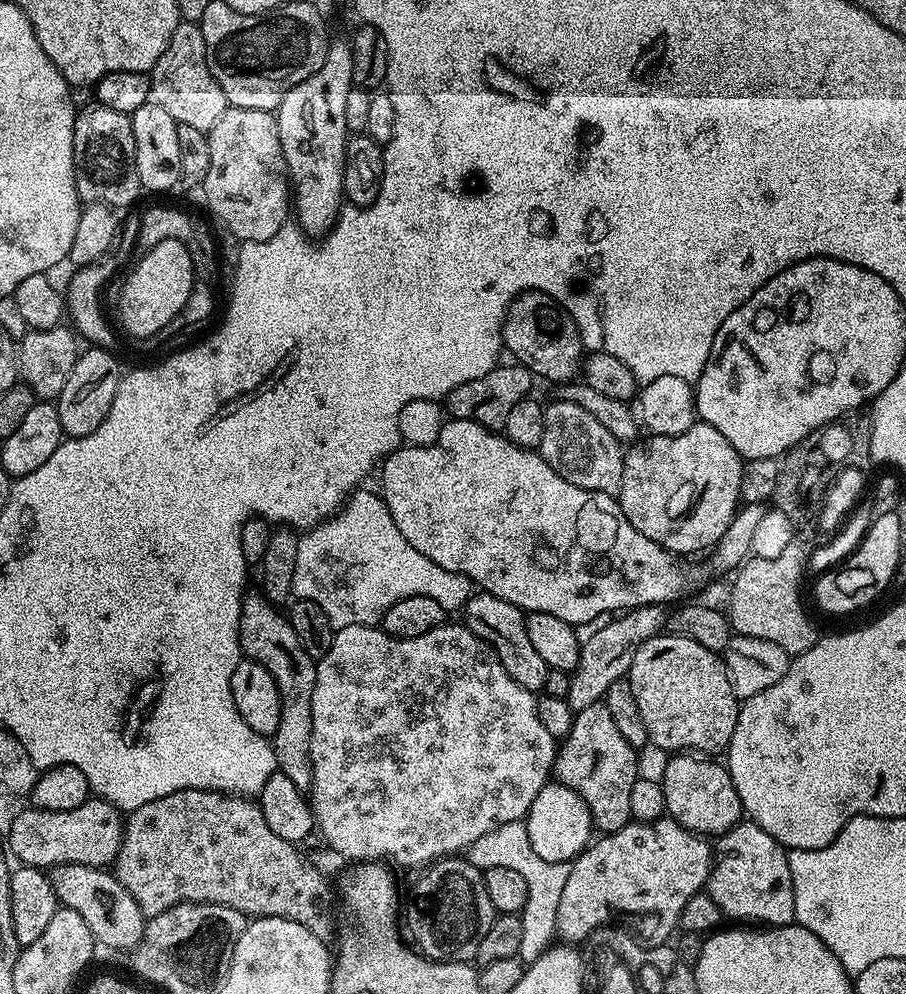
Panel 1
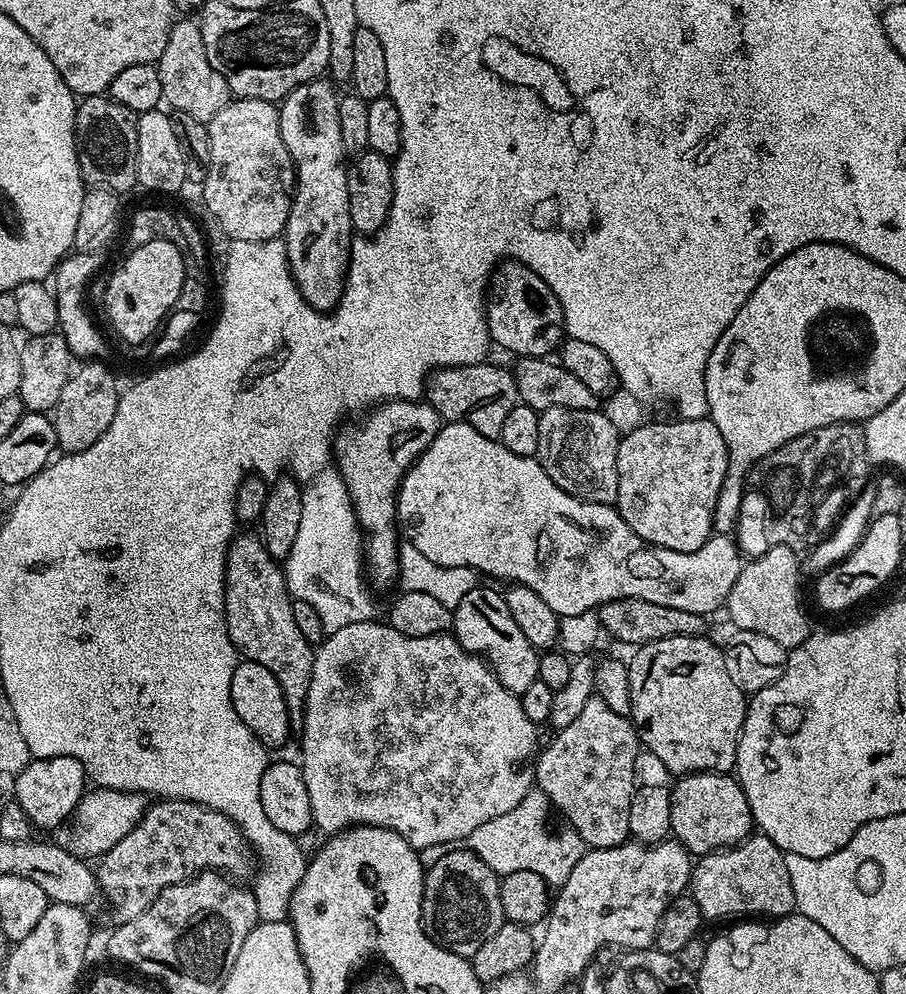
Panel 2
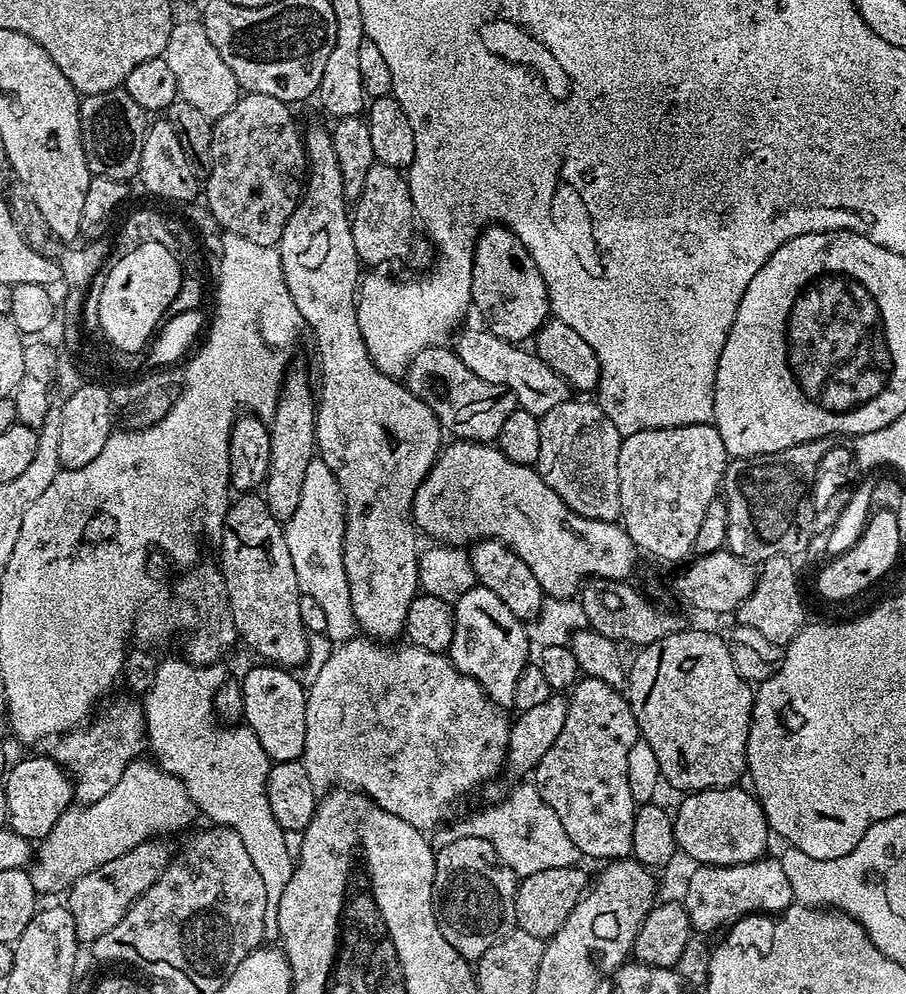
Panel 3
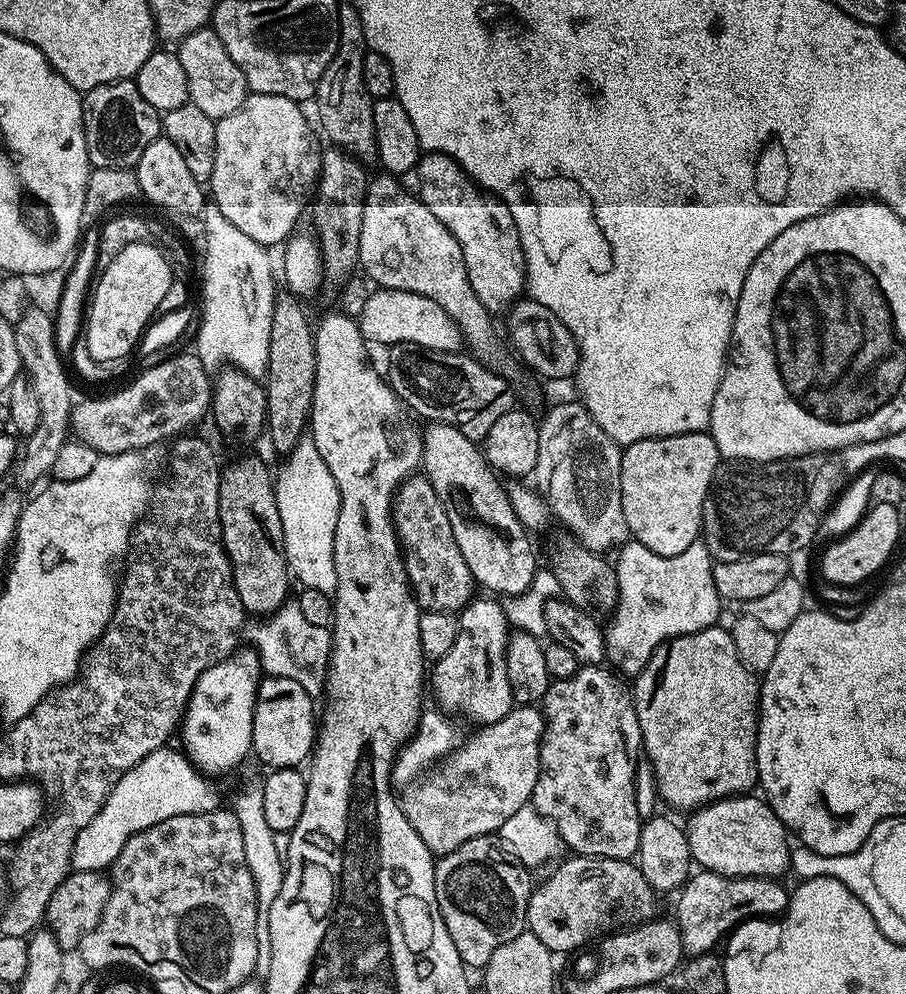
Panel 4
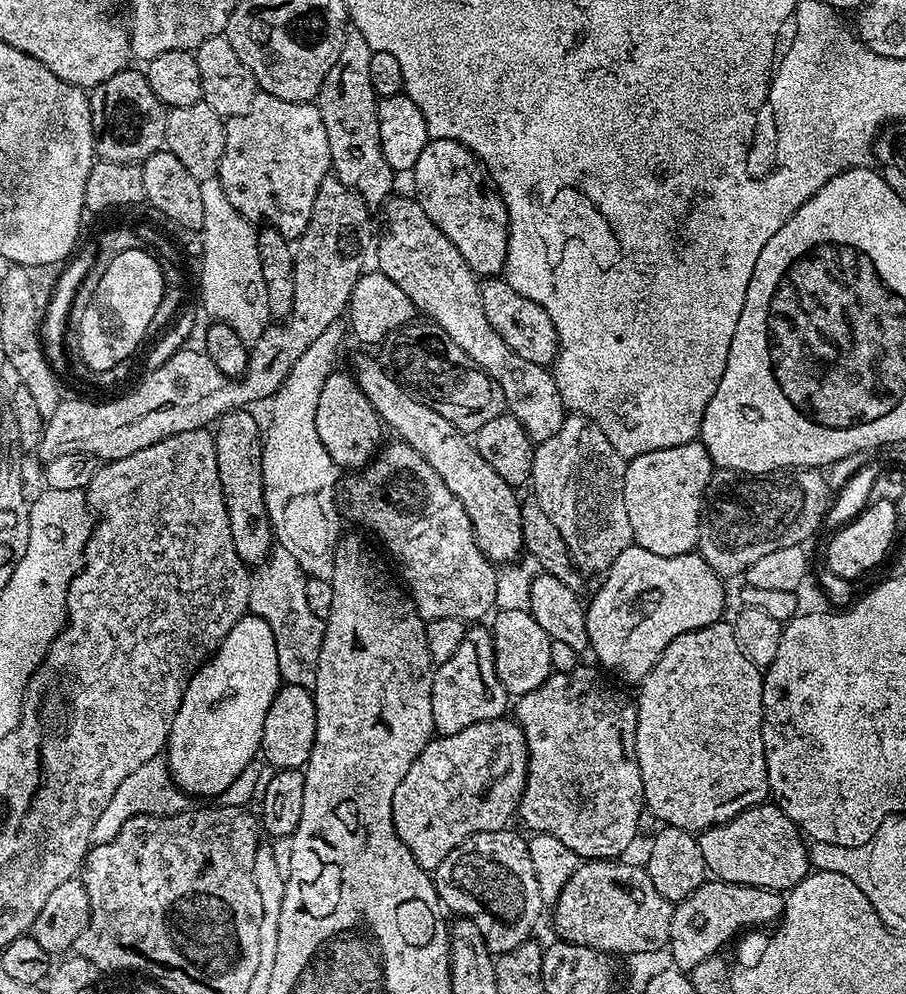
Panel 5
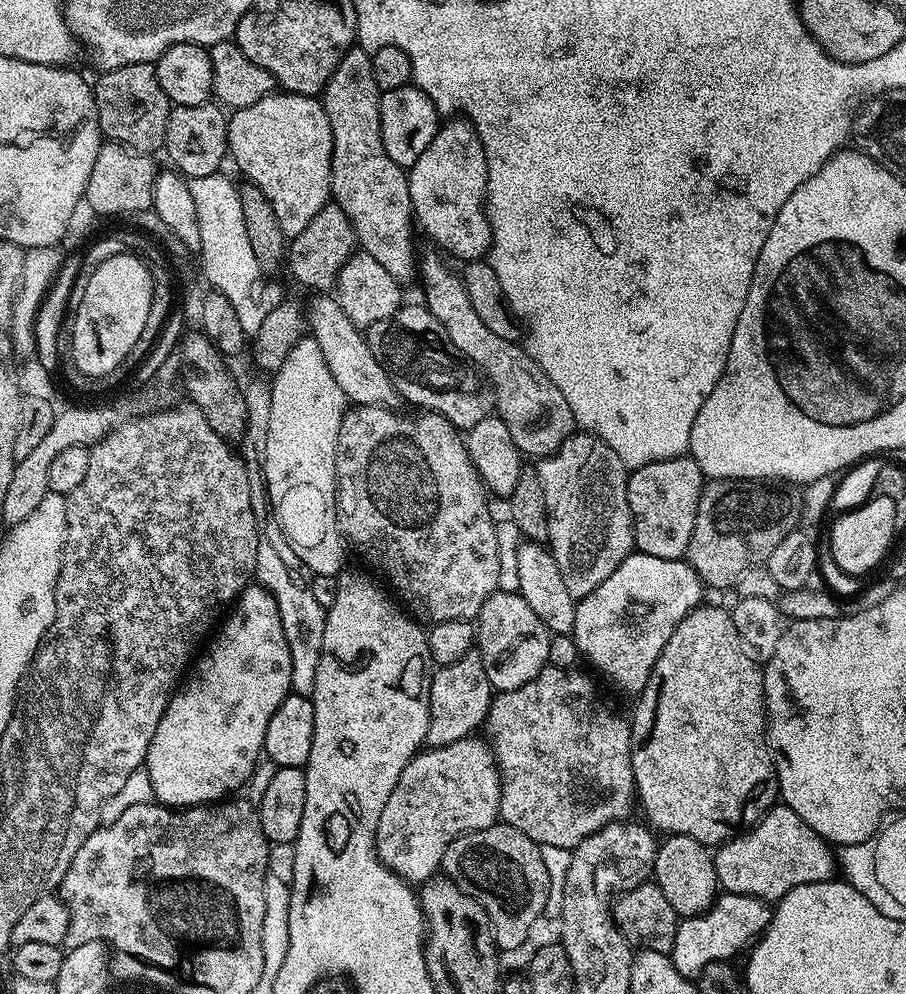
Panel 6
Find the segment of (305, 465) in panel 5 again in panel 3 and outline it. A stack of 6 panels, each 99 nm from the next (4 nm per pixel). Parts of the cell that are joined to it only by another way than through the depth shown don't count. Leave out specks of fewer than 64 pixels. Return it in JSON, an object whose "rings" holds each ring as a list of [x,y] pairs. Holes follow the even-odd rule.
{"rings":[[[318,458],[306,466],[306,476],[302,478],[302,492],[294,514],[286,522],[284,529],[286,546],[294,561],[294,574],[298,574],[298,586],[303,595],[315,598],[326,614],[326,635],[333,645],[344,643],[357,635],[358,629],[350,606],[350,588],[346,582],[346,570],[342,566],[342,546],[344,545],[344,499],[338,482]]]}

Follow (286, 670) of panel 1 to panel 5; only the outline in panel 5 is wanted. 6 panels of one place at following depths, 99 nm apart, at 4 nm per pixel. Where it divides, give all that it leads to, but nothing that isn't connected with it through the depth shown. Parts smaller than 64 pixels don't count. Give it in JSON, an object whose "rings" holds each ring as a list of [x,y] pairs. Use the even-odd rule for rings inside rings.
{"rings":[[[248,410],[228,411],[214,424],[218,476],[224,490],[224,501],[230,522],[230,534],[238,556],[249,566],[259,566],[268,559],[274,547],[272,521],[268,518],[262,482],[262,424]]]}

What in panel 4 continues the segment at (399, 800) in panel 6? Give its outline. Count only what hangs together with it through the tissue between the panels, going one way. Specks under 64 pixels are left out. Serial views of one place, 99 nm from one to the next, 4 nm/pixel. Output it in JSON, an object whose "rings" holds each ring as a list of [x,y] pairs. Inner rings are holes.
{"rings":[[[514,706],[506,718],[483,725],[465,744],[453,748],[439,766],[403,793],[404,813],[418,830],[418,838],[442,857],[474,838],[499,833],[503,823],[532,799],[543,737],[543,711],[536,706]]]}

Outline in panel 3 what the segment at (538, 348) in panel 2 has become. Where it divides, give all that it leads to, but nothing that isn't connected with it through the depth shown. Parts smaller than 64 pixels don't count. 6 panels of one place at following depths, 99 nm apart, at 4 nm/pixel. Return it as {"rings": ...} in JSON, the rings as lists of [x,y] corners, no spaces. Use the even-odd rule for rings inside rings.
{"rings":[[[503,224],[487,225],[476,237],[472,250],[472,281],[467,291],[485,320],[481,321],[498,338],[531,341],[550,316],[548,283],[542,278],[538,266],[534,266],[534,258],[530,258],[526,246],[522,246],[520,239]]]}

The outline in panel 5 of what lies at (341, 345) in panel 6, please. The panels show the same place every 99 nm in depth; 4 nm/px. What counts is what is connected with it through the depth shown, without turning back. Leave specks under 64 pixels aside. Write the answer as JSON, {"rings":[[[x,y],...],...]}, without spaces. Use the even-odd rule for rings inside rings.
{"rings":[[[360,356],[356,360],[354,379],[362,394],[372,403],[381,421],[397,432],[403,443],[409,444],[446,482],[450,494],[462,502],[466,514],[472,519],[472,529],[476,532],[476,545],[487,554],[489,560],[504,566],[520,554],[524,547],[522,526],[520,525],[521,501],[516,500],[517,489],[502,482],[498,474],[487,465],[482,454],[478,454],[475,443],[459,428],[455,428],[442,414],[430,410],[421,400],[414,399],[406,389],[401,388],[396,377],[386,371],[383,363]]]}

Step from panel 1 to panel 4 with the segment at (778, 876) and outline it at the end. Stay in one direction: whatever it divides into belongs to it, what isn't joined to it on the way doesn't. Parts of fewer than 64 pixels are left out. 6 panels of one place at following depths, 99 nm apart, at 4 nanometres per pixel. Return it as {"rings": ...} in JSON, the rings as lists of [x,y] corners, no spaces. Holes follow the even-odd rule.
{"rings":[[[697,871],[679,889],[674,922],[688,956],[711,952],[738,924],[749,918],[776,918],[788,907],[789,889],[767,876],[720,876],[717,872]],[[697,875],[697,876],[696,876]],[[680,896],[680,897],[679,897]]]}

